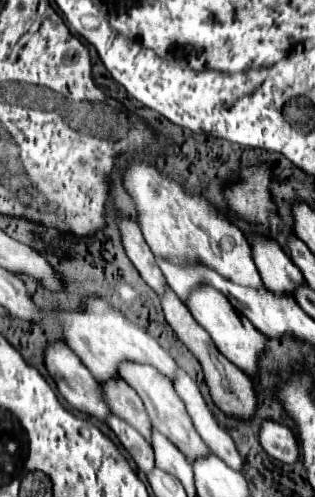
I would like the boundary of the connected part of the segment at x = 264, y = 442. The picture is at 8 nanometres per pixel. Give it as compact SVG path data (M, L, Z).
M262 420L260 422L260 434L258 434L260 446L276 460L292 464L298 460L298 442L290 428L274 422L274 420Z

